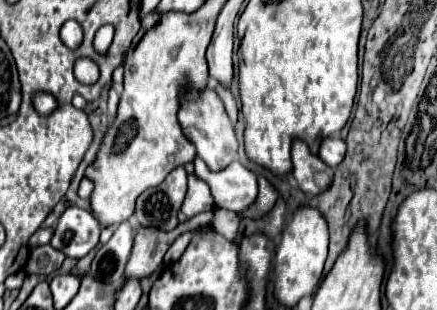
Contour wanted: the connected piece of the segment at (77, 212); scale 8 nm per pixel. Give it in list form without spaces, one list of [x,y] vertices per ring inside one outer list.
[[[68,207],[58,219],[50,245],[68,257],[82,259],[98,245],[98,237],[100,223],[96,217],[80,207]]]

